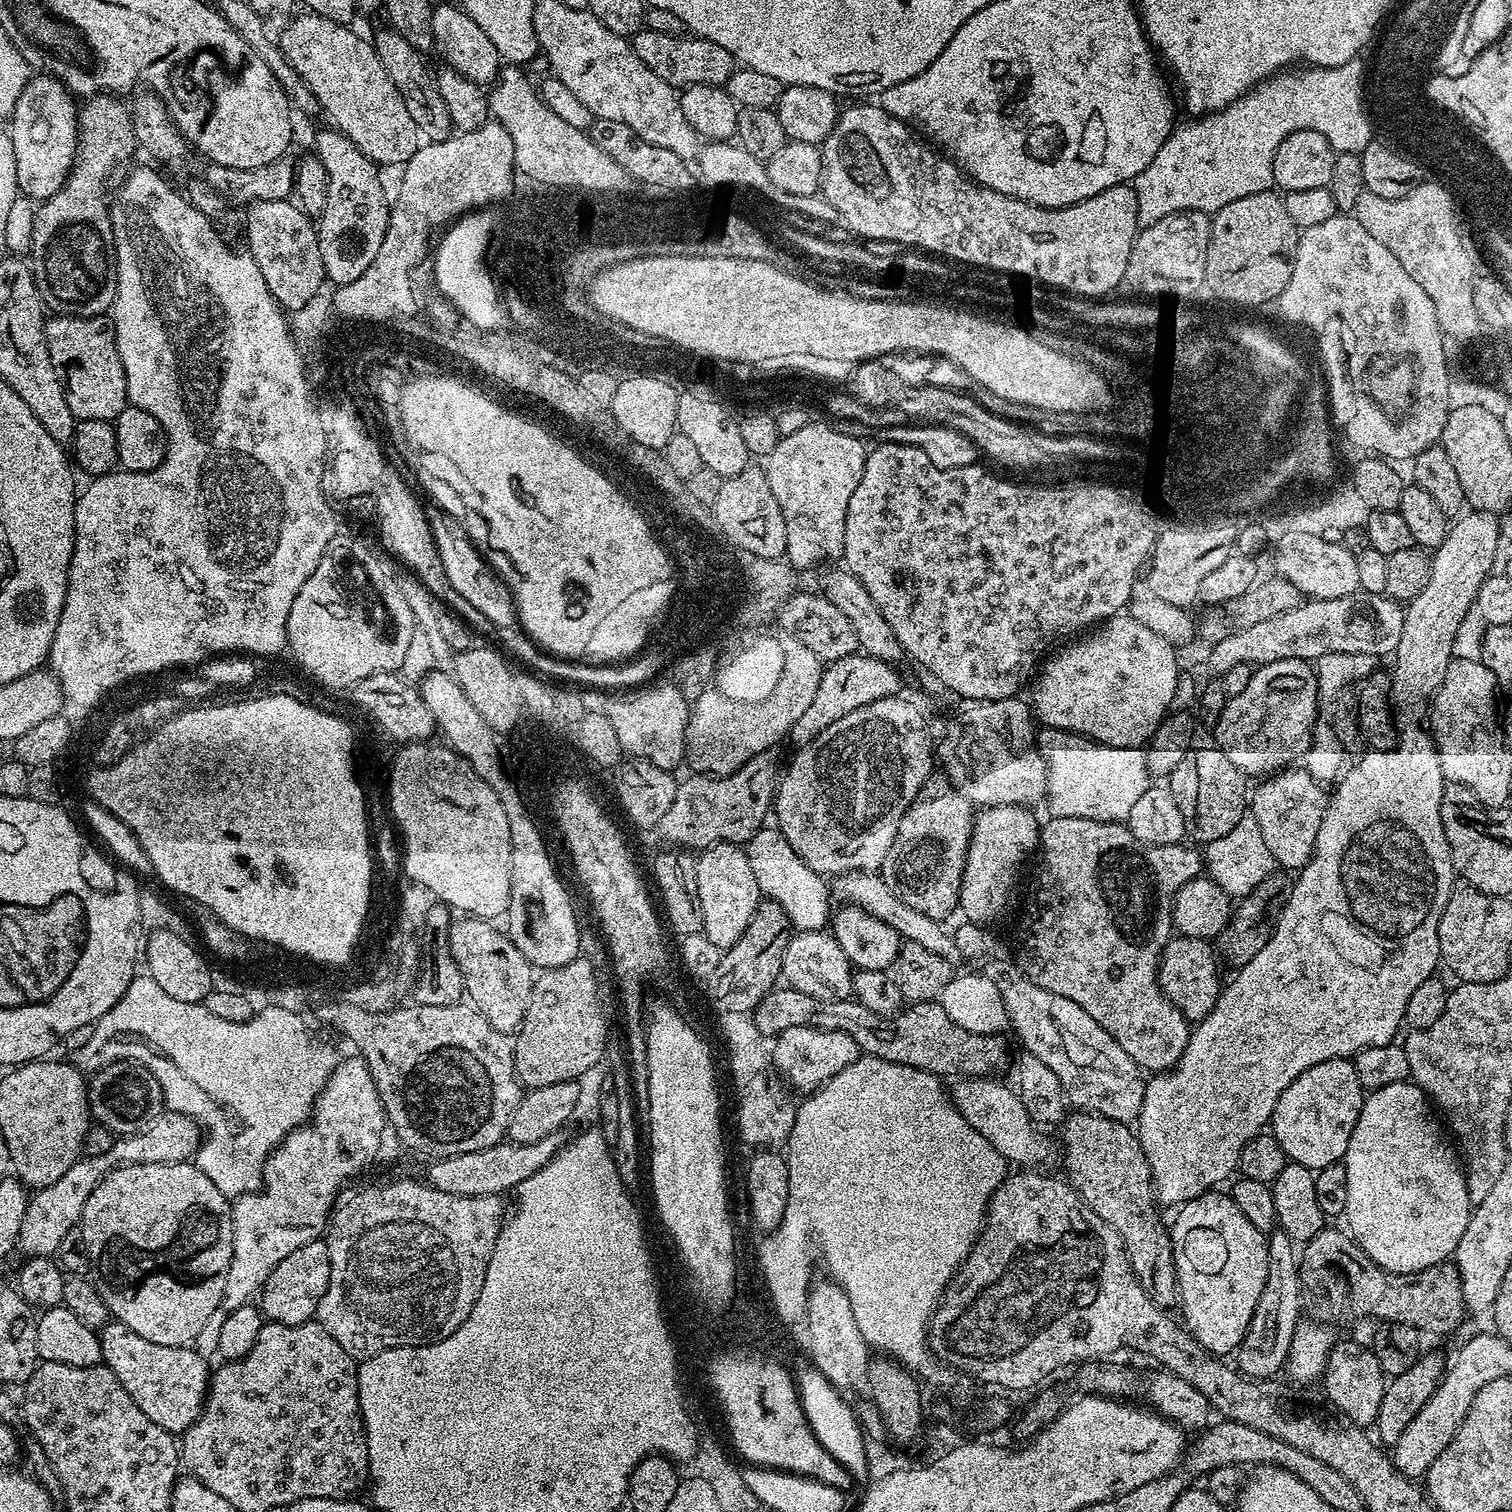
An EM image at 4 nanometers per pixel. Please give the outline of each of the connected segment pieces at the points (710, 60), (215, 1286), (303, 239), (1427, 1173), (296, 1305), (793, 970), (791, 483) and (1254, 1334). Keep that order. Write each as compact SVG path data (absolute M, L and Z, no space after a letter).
M641 30L630 41L642 62L676 90L683 90L690 84L709 84L715 88L724 86L738 68L738 62L730 54L730 50L700 36L671 36Z
M185 1162L183 1164L121 1164L120 1167L112 1169L98 1182L98 1186L94 1186L94 1194L90 1194L90 1198L86 1198L86 1206L82 1210L82 1218L79 1222L79 1230L84 1239L86 1246L86 1254L88 1255L89 1265L100 1275L99 1283L102 1285L100 1288L100 1297L106 1302L109 1313L119 1323L125 1324L129 1332L138 1334L142 1338L146 1338L146 1342L158 1342L158 1346L178 1346L179 1348L187 1348L201 1333L202 1326L205 1321L208 1321L210 1314L214 1314L214 1310L218 1310L218 1306L224 1297L226 1290L226 1274L230 1274L230 1262L232 1261L232 1251L234 1250L234 1234L232 1233L232 1206L229 1197L222 1194L222 1190L218 1190L218 1186L214 1186L214 1182L210 1182L210 1178L206 1178L206 1174L202 1174L202 1170L196 1167L195 1163Z
M289 199L255 200L247 205L245 212L247 251L261 272L266 272L265 276L268 278L274 278L274 284L278 280L290 278L292 270L298 266L296 262L300 262L304 256L314 256L314 250L318 249L317 227L297 203Z
M1413 1081L1375 1088L1364 1099L1342 1161L1347 1180L1347 1229L1363 1252L1388 1272L1417 1273L1445 1263L1469 1224L1472 1205L1460 1154L1435 1115L1427 1093Z
M323 1239L306 1242L306 1246L298 1246L294 1254L282 1258L276 1269L270 1274L262 1289L262 1312L269 1321L277 1324L305 1324L315 1317L318 1306L322 1302L322 1294L326 1294L326 1286L330 1282L330 1254L327 1243Z
M797 931L784 948L782 966L783 981L799 993L809 994L815 1000L845 1000L852 993L853 967L838 942L829 931Z
M809 422L781 435L773 452L766 457L763 469L786 522L786 560L794 569L816 568L827 560L839 561L843 557L846 506L850 506L850 497L858 482L862 482L865 455L865 441L850 438L850 434L838 434L831 423Z
M1275 1231L1267 1237L1268 1261L1266 1262L1266 1286L1262 1286L1262 1294L1258 1298L1258 1306L1254 1306L1254 1318L1250 1318L1250 1326L1242 1338L1234 1360L1239 1371L1249 1378L1272 1378L1279 1368L1283 1369L1288 1362L1288 1350L1296 1328L1302 1322L1300 1307L1306 1301L1306 1285L1302 1279L1302 1260L1298 1255L1297 1245L1285 1232Z

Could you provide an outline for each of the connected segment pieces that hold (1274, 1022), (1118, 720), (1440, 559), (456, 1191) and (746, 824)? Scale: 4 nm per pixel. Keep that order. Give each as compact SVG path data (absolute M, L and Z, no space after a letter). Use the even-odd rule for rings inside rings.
M1408 728L1399 733L1396 744L1390 750L1385 752L1374 752L1371 750L1365 751L1365 756L1349 770L1339 777L1336 789L1331 789L1328 797L1328 809L1322 818L1322 826L1318 826L1318 838L1314 842L1314 850L1312 851L1312 859L1308 861L1305 868L1299 869L1297 880L1293 879L1290 884L1290 891L1288 899L1285 900L1283 908L1278 913L1278 919L1275 921L1272 933L1270 934L1270 942L1266 942L1266 946L1262 946L1262 950L1258 950L1258 954L1254 954L1254 958L1250 958L1250 962L1246 962L1246 966L1242 966L1235 973L1236 976L1232 981L1223 985L1218 1002L1214 1006L1214 1010L1210 1010L1210 1014L1206 1019L1199 1021L1189 1031L1188 1041L1186 1042L1186 1050L1182 1054L1182 1058L1178 1058L1178 1062L1173 1068L1169 1068L1167 1072L1155 1073L1147 1081L1145 1086L1145 1096L1142 1098L1140 1115L1134 1121L1134 1131L1140 1138L1140 1145L1146 1154L1146 1162L1150 1166L1150 1174L1152 1175L1152 1187L1156 1193L1157 1201L1161 1205L1173 1204L1179 1206L1186 1203L1188 1200L1198 1198L1204 1192L1213 1191L1220 1183L1227 1178L1231 1172L1235 1173L1240 1166L1240 1155L1242 1154L1242 1146L1246 1146L1246 1142L1250 1142L1255 1136L1261 1135L1269 1127L1272 1115L1274 1114L1274 1106L1278 1106L1278 1098L1282 1094L1282 1090L1286 1090L1286 1086L1290 1086L1290 1082L1294 1082L1294 1078L1298 1078L1298 1074L1302 1074L1306 1070L1310 1070L1310 1066L1321 1064L1327 1060L1342 1060L1345 1058L1355 1057L1356 1053L1361 1052L1364 1048L1370 1046L1382 1046L1383 1044L1391 1044L1397 1039L1396 1031L1402 1028L1404 1024L1404 1015L1406 1014L1406 1002L1410 1002L1410 998L1414 995L1414 990L1418 990L1418 986L1422 986L1422 982L1426 982L1437 971L1438 965L1441 963L1440 947L1438 946L1438 922L1442 918L1442 910L1446 910L1446 902L1450 898L1454 887L1454 869L1452 866L1452 855L1450 854L1450 846L1448 839L1444 833L1442 826L1442 810L1440 803L1442 802L1442 794L1444 793L1445 778L1442 774L1442 766L1440 765L1440 755L1436 749L1436 743L1432 741L1431 735L1427 731L1424 732L1420 728Z
M1117 614L1113 616L1111 620L1103 621L1099 627L1089 631L1087 635L1080 639L1072 642L1077 642L1077 644L1072 644L1069 648L1062 649L1057 656L1049 655L1047 659L1043 661L1042 667L1035 677L1035 680L1037 679L1036 689L1032 692L1032 700L1030 699L1031 707L1034 709L1035 719L1039 721L1041 725L1049 728L1061 728L1063 732L1079 734L1089 740L1095 740L1098 744L1105 744L1111 748L1144 748L1145 745L1149 743L1161 720L1163 720L1170 712L1171 698L1174 696L1178 676L1182 671L1182 665L1176 661L1176 653L1178 653L1177 649L1170 641L1166 641L1166 639L1159 637L1158 634L1150 630L1149 627L1142 626L1140 622L1132 619L1128 614Z
M1469 511L1449 527L1448 536L1431 553L1432 573L1422 594L1404 608L1402 638L1394 653L1396 669L1390 675L1390 696L1396 700L1431 701L1446 674L1446 666L1454 659L1452 647L1456 635L1473 611L1476 595L1487 576L1493 575L1492 563L1500 548L1500 524L1491 512Z
M552 1133L534 1143L515 1144L503 1140L486 1150L443 1157L431 1163L434 1165L431 1166L427 1179L436 1189L455 1196L500 1196L506 1190L515 1189L552 1160L562 1146L560 1138L559 1133Z
M769 750L750 758L746 766L734 770L728 776L710 776L707 774L692 774L689 780L679 781L674 802L670 805L658 827L658 832L669 840L672 846L683 846L688 850L703 850L712 844L738 844L743 845L757 832L765 827L767 818L774 808L774 797L778 787L778 772L776 776L775 751Z

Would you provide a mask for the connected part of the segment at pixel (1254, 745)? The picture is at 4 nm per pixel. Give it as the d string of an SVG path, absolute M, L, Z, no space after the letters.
M1270 660L1253 671L1242 694L1227 697L1214 723L1215 747L1249 778L1264 778L1289 766L1312 744L1318 687L1315 667L1306 660Z

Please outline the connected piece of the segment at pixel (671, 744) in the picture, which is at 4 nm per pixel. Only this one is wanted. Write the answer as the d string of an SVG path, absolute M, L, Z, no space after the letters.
M655 684L640 686L635 690L620 690L609 695L612 697L602 705L602 711L610 718L610 726L614 726L618 733L618 742L625 753L648 760L659 768L672 770L686 756L690 702L676 689L675 684Z

